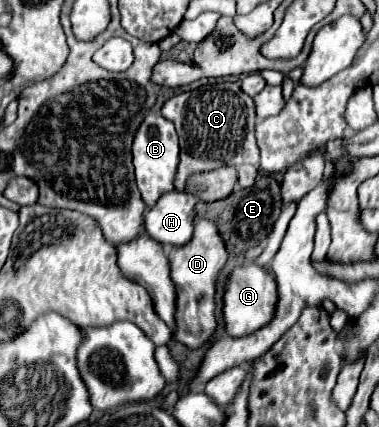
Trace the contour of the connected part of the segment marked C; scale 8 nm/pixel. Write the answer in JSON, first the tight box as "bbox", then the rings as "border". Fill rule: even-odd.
{"bbox":[163,82,259,191],"border":[[[237,82],[205,84],[195,90],[169,98],[163,106],[163,116],[171,120],[179,134],[181,162],[175,178],[175,188],[183,191],[191,174],[209,172],[221,166],[259,164],[259,148],[255,144],[255,102]]]}

